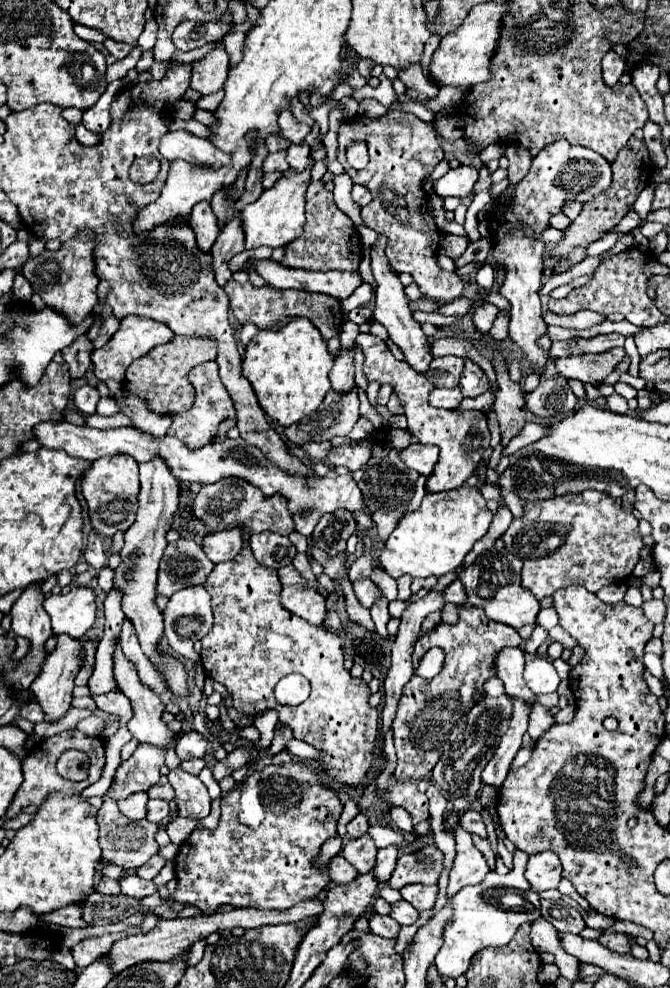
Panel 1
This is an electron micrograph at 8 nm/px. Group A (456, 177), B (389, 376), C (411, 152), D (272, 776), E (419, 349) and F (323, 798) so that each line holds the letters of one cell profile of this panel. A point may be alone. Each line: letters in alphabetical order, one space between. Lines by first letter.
A
B
C
D F
E

